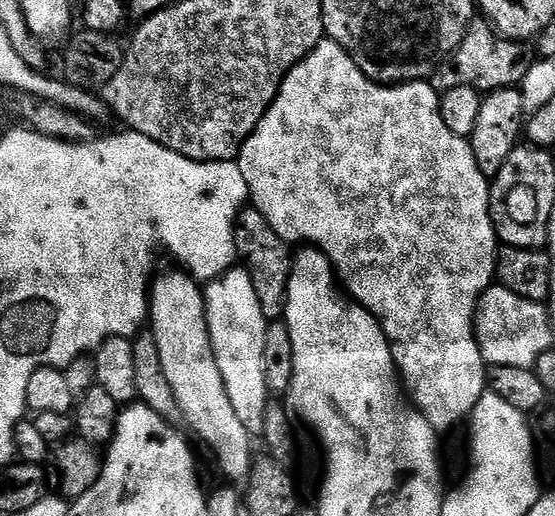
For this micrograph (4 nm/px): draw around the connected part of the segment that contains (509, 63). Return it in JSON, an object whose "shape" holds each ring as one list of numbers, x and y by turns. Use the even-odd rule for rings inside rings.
{"shape":[[474,20,465,29,463,40,456,50,433,71,431,85,441,92,451,88,475,88,479,92,508,90,520,87,523,76,529,71,530,63,521,59,520,41,502,40,485,20]]}

